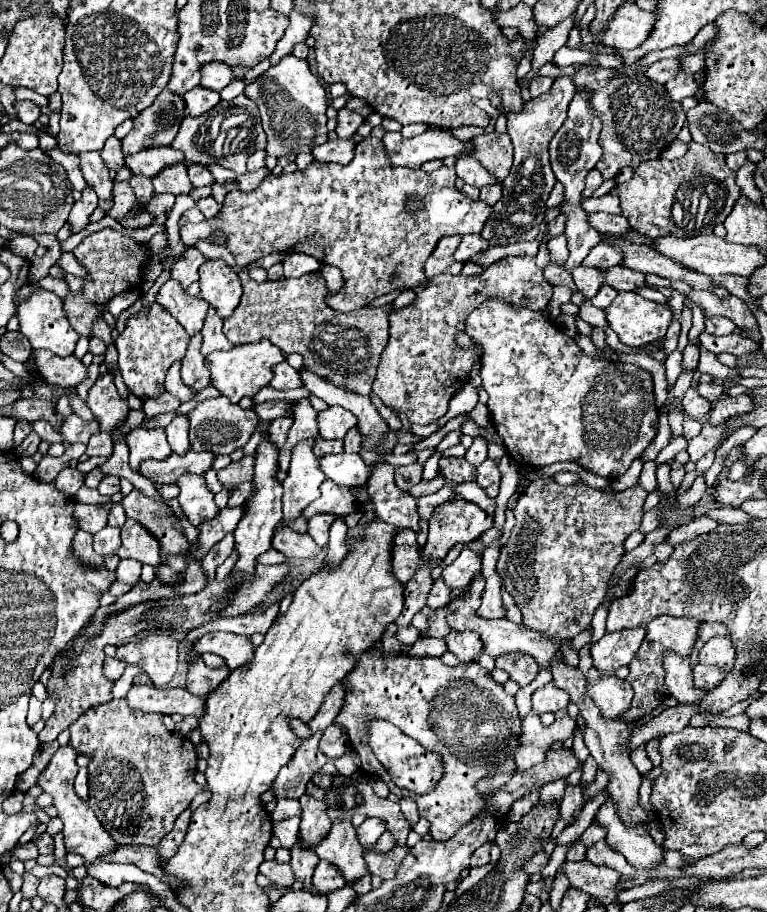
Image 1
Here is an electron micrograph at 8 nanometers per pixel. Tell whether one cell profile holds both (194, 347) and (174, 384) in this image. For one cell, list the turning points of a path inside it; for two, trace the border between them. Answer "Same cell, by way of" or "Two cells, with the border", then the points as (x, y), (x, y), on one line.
Two cells, with the border (181, 360), (180, 373), (182, 376), (182, 381), (184, 381), (185, 386), (188, 386), (191, 390), (193, 390), (194, 394)

